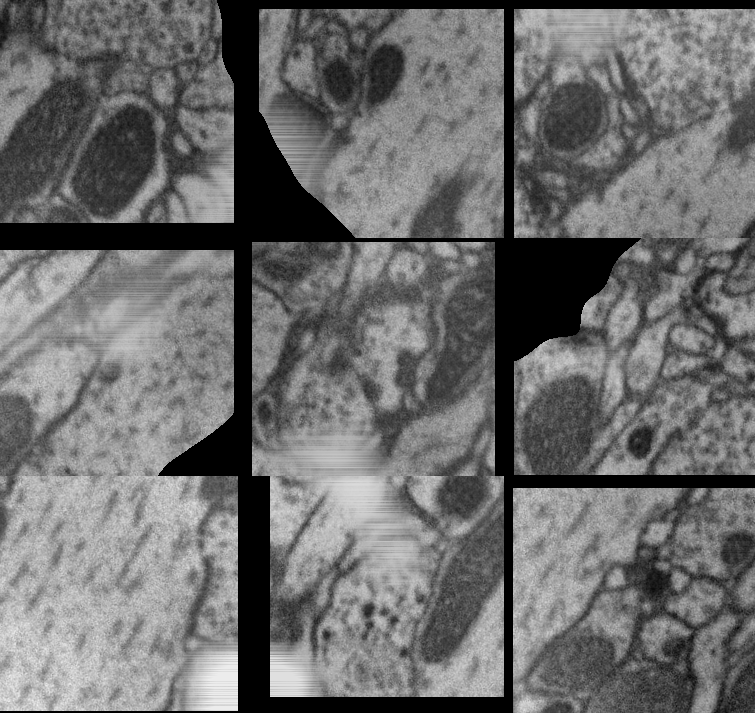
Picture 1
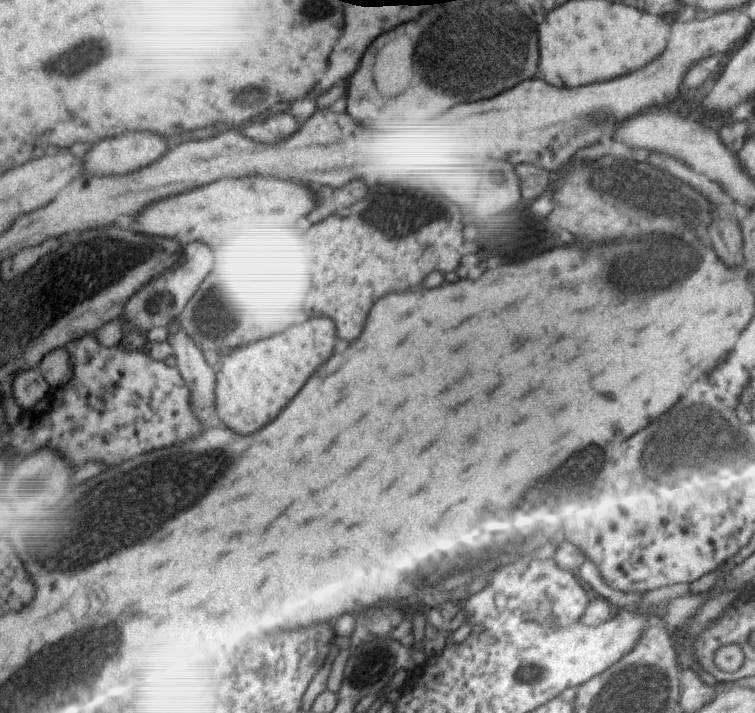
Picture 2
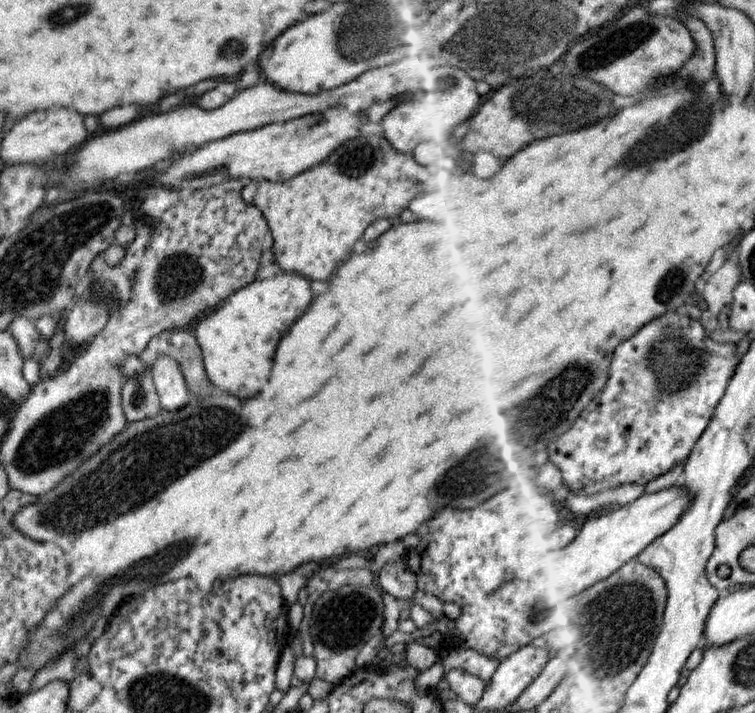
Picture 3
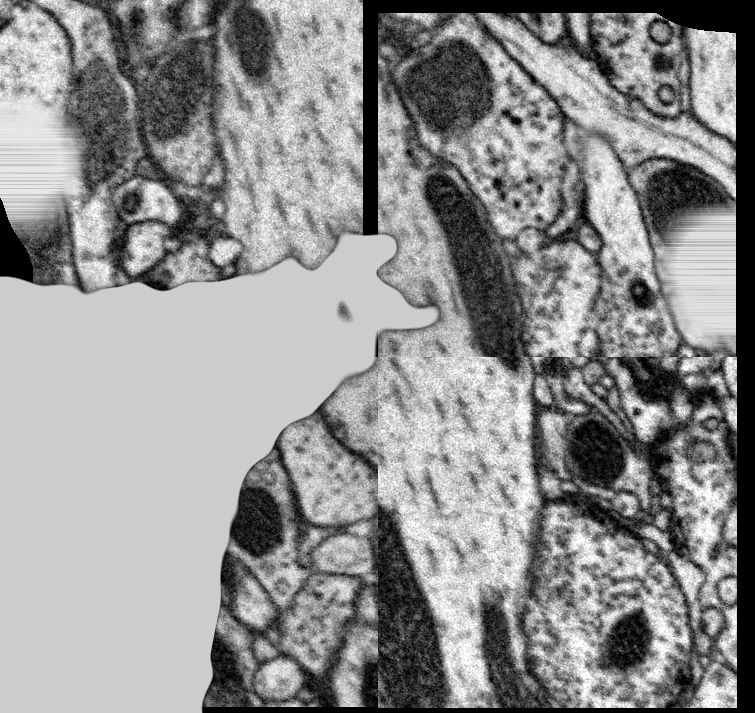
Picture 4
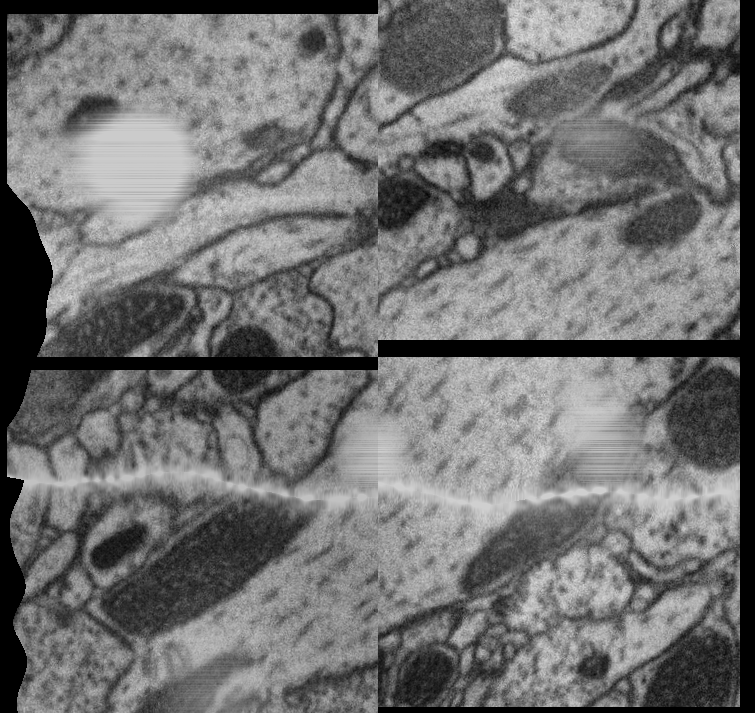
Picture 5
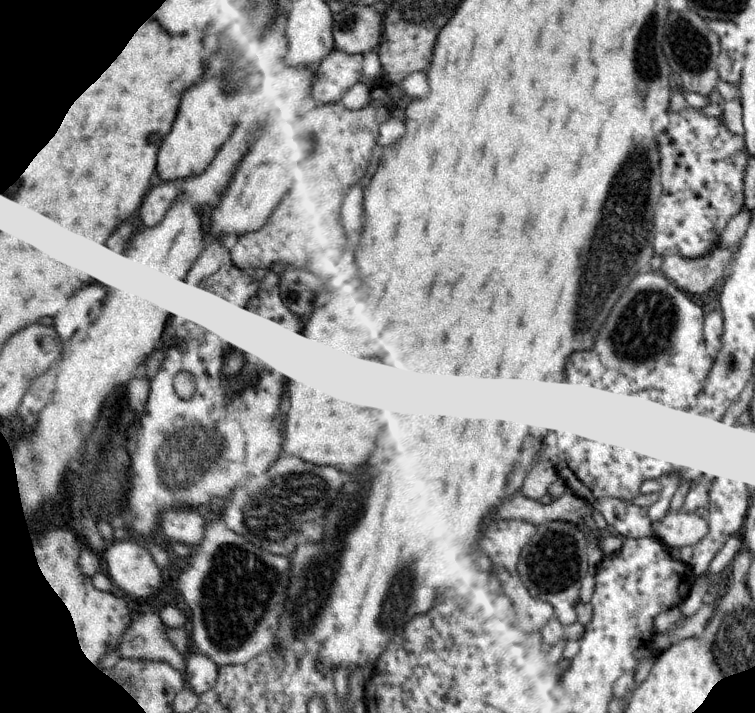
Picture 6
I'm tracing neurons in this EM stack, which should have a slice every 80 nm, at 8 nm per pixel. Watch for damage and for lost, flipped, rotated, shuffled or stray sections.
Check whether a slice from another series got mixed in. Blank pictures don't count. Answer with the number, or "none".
none

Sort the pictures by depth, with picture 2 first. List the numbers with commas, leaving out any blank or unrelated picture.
2, 5, 4, 3, 1, 6

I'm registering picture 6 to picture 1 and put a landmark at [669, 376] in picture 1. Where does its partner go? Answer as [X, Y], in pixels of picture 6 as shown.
[698, 494]

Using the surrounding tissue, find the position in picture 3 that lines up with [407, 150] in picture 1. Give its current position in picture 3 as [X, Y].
[687, 198]

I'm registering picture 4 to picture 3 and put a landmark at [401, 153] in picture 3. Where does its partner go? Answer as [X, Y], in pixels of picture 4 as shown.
[164, 264]

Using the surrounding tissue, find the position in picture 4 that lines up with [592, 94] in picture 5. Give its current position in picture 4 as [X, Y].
[117, 85]

